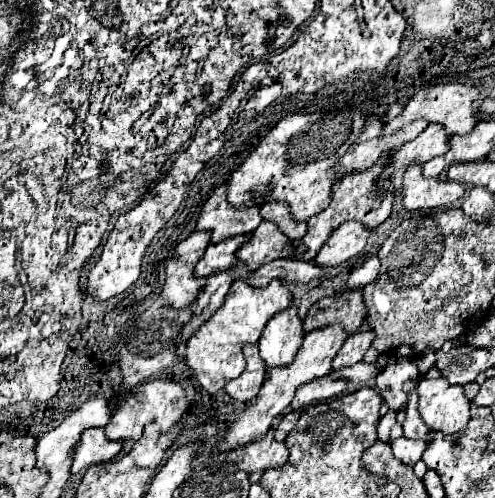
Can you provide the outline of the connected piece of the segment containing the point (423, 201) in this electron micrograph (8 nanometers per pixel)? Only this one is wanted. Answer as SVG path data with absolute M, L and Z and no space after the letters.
M413 164L403 174L403 206L409 212L421 210L443 210L453 206L463 194L465 186L447 182L445 178L423 178L421 166Z

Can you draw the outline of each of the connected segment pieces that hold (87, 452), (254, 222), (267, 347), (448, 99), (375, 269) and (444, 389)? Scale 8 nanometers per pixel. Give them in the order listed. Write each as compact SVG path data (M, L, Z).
M89 428L83 432L81 442L73 450L73 464L71 474L77 474L91 464L103 464L113 460L119 450L123 448L121 442L109 442L103 434L103 428Z
M219 186L201 208L195 230L211 232L211 242L215 244L235 234L253 232L261 220L263 218L259 216L259 204L249 204L241 210L235 210L227 204L225 186Z
M295 304L281 310L267 322L259 338L259 352L261 352L261 358L265 360L267 370L271 370L273 366L285 366L293 362L295 348L301 346L305 336L301 324L303 322L297 316Z
M437 84L437 86L429 86L425 90L419 90L405 106L405 110L393 118L391 122L385 124L383 128L383 136L389 136L393 132L397 132L399 128L403 128L407 122L413 120L425 120L425 122L435 122L441 124L445 128L447 134L455 136L455 134L469 134L469 130L473 130L473 126L477 124L479 116L477 116L477 106L479 106L479 96L477 96L477 88L469 86L469 84Z
M373 256L373 258L367 258L359 268L355 268L347 280L347 286L351 290L357 290L357 288L363 288L371 282L377 280L377 274L379 274L379 258Z
M445 378L421 380L417 384L421 420L443 434L459 432L469 422L471 402L463 394L463 386L451 386Z

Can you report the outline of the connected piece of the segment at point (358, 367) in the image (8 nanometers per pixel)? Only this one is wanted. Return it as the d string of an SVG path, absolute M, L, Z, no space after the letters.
M357 362L355 366L345 368L345 370L337 370L333 374L339 376L339 378L345 378L345 380L353 380L353 382L369 382L371 378L375 378L377 372L379 372L379 366L377 364Z

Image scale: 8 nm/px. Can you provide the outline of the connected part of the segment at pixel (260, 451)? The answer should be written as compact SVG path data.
M271 428L269 436L251 442L249 446L245 446L245 450L229 452L227 462L233 464L237 470L253 474L257 470L281 468L285 466L287 458L289 458L289 450L285 448L285 442L275 442Z

